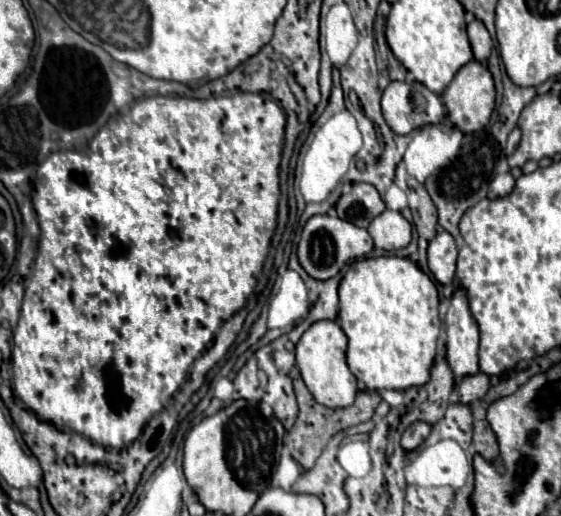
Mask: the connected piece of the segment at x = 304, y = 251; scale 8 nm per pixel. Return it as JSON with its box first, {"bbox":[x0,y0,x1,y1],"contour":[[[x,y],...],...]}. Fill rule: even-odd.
{"bbox":[298,215,374,279],"contour":[[[314,215],[304,225],[300,243],[298,243],[298,259],[300,265],[308,275],[314,279],[330,279],[338,275],[338,271],[352,259],[358,259],[362,255],[368,255],[374,249],[374,241],[366,229],[354,227],[352,223],[346,223],[340,217],[330,215]]]}

